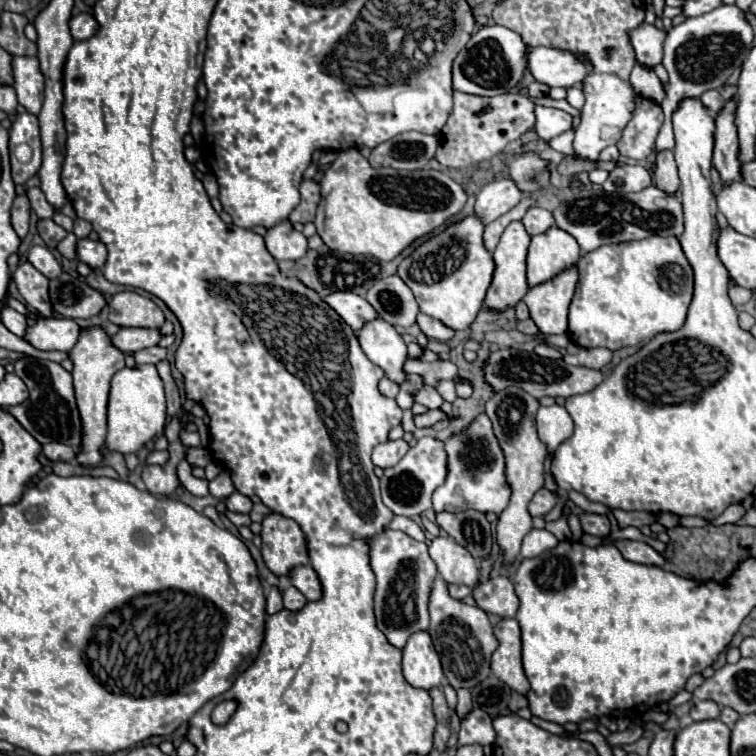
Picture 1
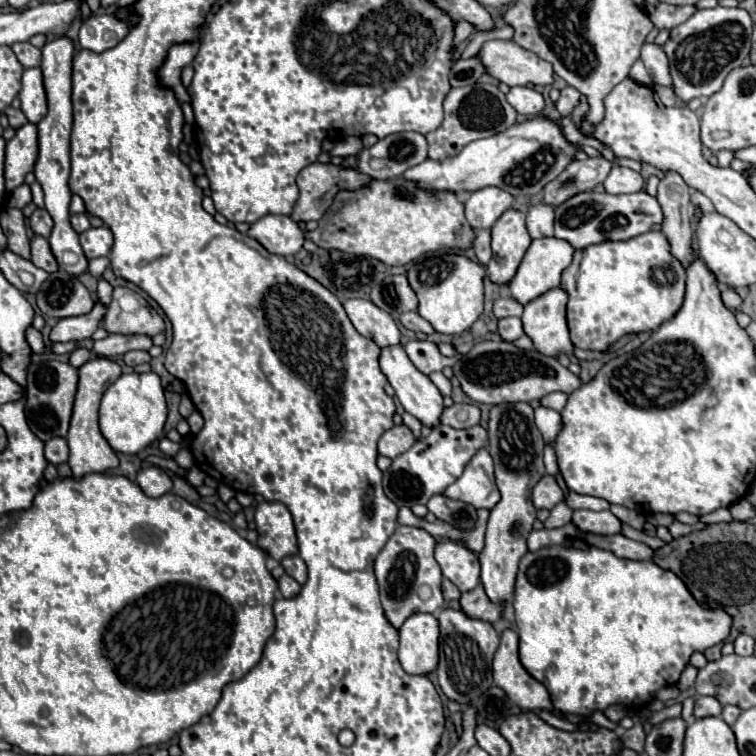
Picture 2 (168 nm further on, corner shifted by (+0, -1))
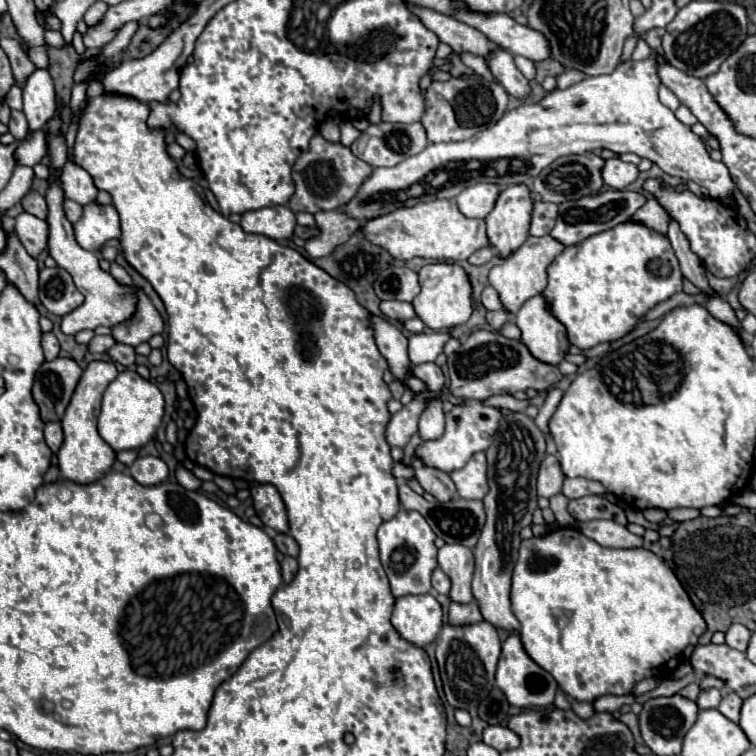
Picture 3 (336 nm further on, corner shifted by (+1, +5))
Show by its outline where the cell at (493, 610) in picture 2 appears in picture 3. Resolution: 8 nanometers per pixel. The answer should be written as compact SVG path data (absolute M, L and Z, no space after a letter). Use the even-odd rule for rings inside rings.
M474 601L468 605L450 603L450 611L448 611L450 625L470 625L470 623L480 623L480 621L482 621L482 613Z

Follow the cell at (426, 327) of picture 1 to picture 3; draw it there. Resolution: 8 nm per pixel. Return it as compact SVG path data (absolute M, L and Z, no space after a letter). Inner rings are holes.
M380 301L380 311L388 319L396 319L396 321L408 321L416 317L412 303L404 303L404 301Z

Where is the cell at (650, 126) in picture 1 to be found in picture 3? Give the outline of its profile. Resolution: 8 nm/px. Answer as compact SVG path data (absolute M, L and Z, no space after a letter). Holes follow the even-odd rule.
M652 51L648 59L626 61L622 65L618 65L614 69L614 73L610 73L610 75L588 77L568 89L556 89L556 91L548 93L542 101L538 101L534 105L520 105L516 109L510 109L504 113L504 117L496 125L492 125L490 129L484 129L482 133L476 133L472 139L458 141L458 143L430 143L422 153L408 157L394 167L376 167L372 171L372 175L360 185L358 193L344 205L344 213L352 219L366 223L368 219L392 213L402 205L412 207L416 203L426 203L426 201L434 201L434 199L454 199L462 189L476 185L476 183L494 183L502 189L506 185L528 183L546 165L550 165L558 157L582 155L582 153L594 151L594 149L610 149L616 153L636 153L636 155L656 163L668 175L680 177L682 181L694 181L694 183L706 187L710 191L710 197L714 197L714 199L724 199L724 197L732 195L734 183L732 183L732 177L730 177L726 165L722 165L722 161L712 161L706 147L702 145L700 137L694 135L688 125L680 123L674 117L674 113L660 103L660 99L658 99L660 77L658 77L656 57L658 57L658 53ZM422 179L430 185L430 193L424 193L422 197L408 199L408 201L396 199L398 191L404 191Z

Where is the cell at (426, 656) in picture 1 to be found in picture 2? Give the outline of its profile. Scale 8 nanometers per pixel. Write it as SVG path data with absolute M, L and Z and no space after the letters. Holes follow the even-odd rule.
M411 615L399 629L399 663L409 675L429 675L439 659L439 623L433 615Z

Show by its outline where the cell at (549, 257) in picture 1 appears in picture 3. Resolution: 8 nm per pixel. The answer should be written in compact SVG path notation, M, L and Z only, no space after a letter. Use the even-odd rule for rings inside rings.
M550 235L546 237L528 237L508 259L504 259L500 265L490 269L488 281L490 285L498 291L502 307L510 313L516 315L518 309L524 305L534 295L540 295L542 289L546 287L546 269L554 257L558 257L564 251L564 245L554 241Z

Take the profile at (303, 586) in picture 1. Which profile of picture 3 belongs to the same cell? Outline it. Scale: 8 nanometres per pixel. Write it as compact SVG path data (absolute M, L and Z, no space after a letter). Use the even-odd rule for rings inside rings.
M276 533L274 543L276 543L278 551L284 555L292 555L292 557L298 555L298 543L288 533Z

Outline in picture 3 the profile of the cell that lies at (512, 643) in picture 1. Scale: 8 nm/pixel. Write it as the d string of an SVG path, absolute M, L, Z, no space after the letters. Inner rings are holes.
M512 633L502 645L502 655L496 669L496 687L506 695L508 703L514 707L548 707L554 703L558 683L548 671L544 671L530 659L530 655L524 651L520 635Z

